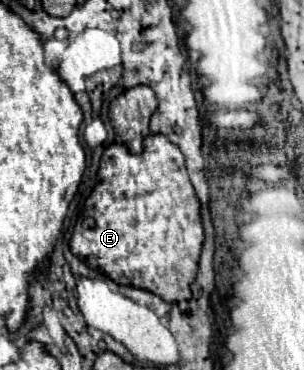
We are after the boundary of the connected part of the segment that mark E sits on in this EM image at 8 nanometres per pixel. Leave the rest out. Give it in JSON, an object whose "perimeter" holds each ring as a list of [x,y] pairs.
{"perimeter":[[[149,135],[141,155],[131,155],[125,145],[113,143],[105,149],[99,167],[99,185],[85,201],[81,221],[71,237],[71,251],[87,265],[101,271],[117,285],[131,285],[155,293],[167,303],[191,299],[191,285],[197,277],[197,265],[205,233],[201,223],[199,199],[189,181],[185,155],[165,135]]]}

